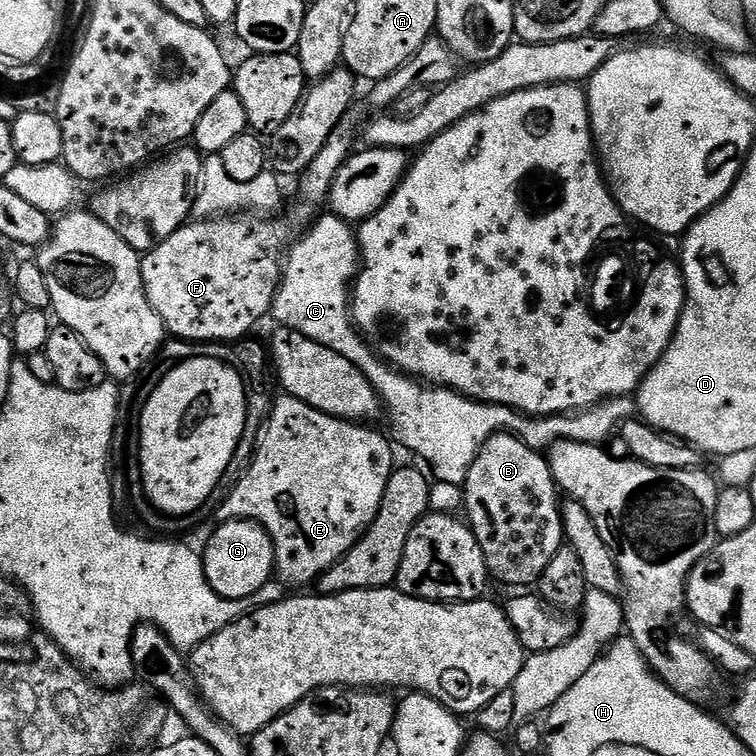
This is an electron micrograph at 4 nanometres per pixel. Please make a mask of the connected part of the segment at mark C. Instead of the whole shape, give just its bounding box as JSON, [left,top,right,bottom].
[271,214,536,485]

